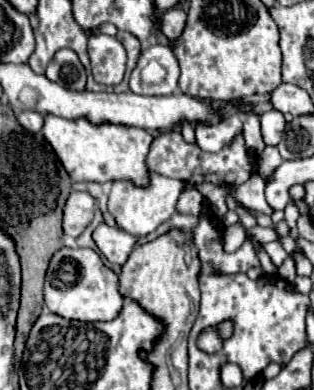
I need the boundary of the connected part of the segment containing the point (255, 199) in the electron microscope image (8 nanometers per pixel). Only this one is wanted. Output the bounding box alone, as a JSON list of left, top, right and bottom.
[231,173,271,213]

